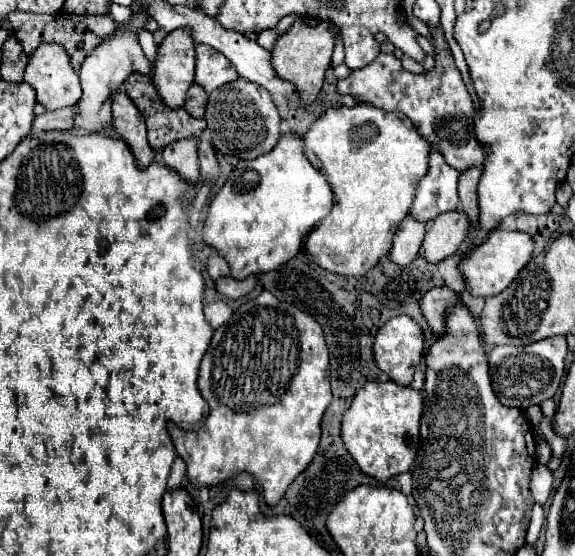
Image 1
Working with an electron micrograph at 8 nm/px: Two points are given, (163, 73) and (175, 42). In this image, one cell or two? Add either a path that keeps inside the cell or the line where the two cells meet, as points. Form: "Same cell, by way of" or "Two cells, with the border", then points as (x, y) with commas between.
Same cell, by way of (169, 58)

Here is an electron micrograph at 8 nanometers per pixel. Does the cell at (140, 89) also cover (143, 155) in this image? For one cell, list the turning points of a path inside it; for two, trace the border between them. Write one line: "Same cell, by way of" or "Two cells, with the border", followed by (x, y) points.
Two cells, with the border (121, 91), (131, 98), (131, 101), (133, 101), (144, 117), (149, 145), (158, 158)

